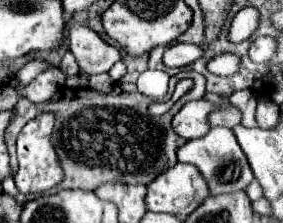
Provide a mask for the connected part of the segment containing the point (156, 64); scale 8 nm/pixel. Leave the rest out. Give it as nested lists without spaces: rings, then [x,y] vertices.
[[[158,46],[158,48],[154,48],[152,52],[150,52],[150,60],[148,60],[148,68],[152,68],[152,70],[162,70],[162,72],[166,72],[166,74],[174,74],[174,70],[168,70],[168,68],[164,68],[164,64],[162,64],[162,54],[164,54],[164,50],[166,50],[168,46]]]

